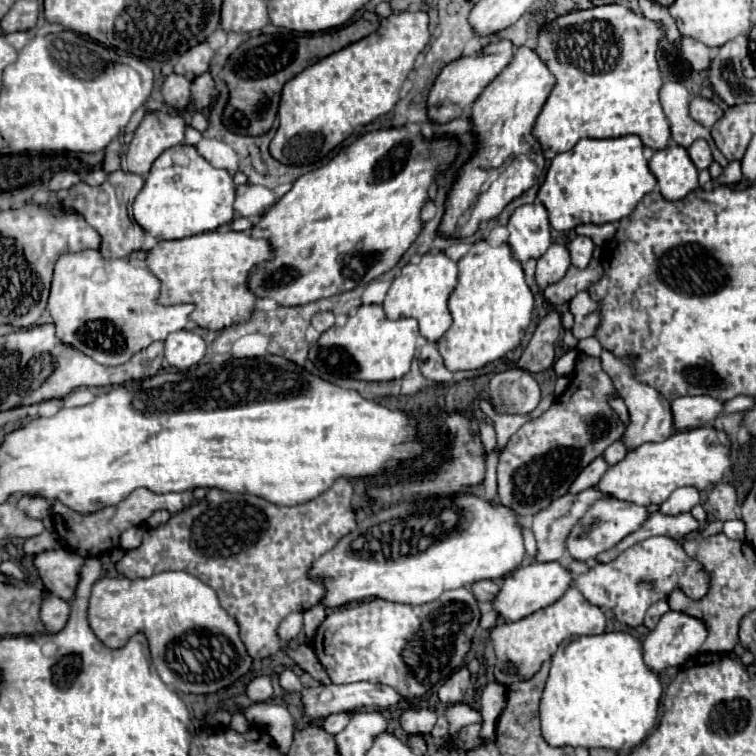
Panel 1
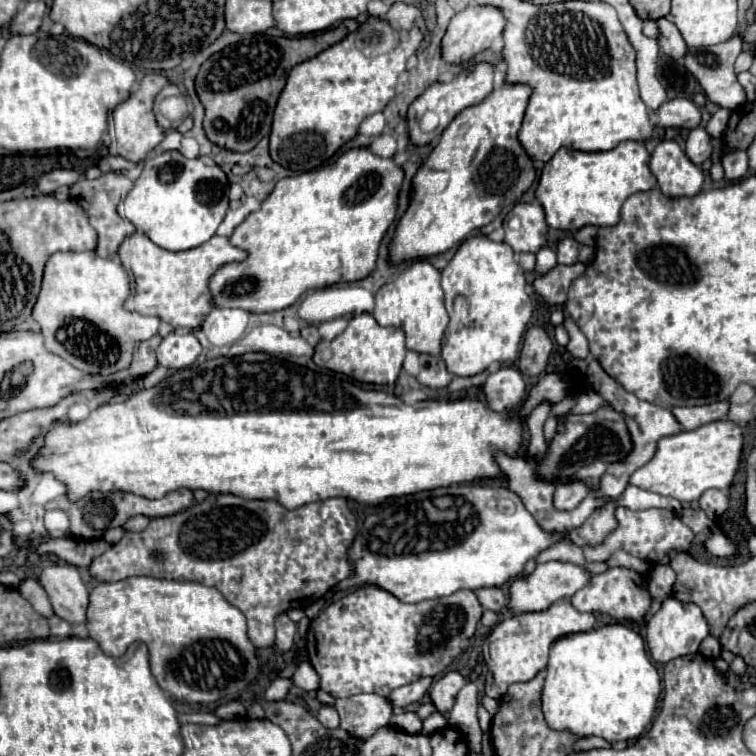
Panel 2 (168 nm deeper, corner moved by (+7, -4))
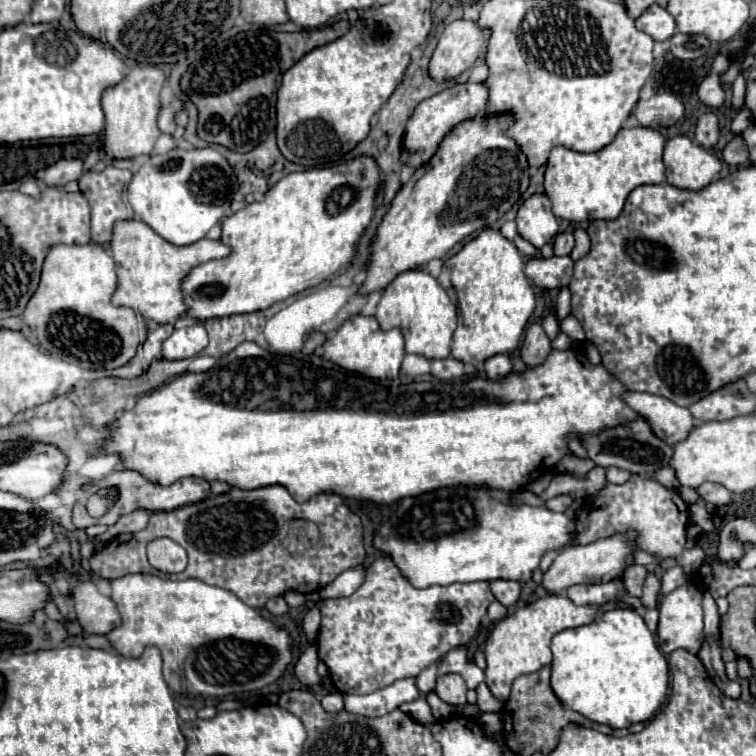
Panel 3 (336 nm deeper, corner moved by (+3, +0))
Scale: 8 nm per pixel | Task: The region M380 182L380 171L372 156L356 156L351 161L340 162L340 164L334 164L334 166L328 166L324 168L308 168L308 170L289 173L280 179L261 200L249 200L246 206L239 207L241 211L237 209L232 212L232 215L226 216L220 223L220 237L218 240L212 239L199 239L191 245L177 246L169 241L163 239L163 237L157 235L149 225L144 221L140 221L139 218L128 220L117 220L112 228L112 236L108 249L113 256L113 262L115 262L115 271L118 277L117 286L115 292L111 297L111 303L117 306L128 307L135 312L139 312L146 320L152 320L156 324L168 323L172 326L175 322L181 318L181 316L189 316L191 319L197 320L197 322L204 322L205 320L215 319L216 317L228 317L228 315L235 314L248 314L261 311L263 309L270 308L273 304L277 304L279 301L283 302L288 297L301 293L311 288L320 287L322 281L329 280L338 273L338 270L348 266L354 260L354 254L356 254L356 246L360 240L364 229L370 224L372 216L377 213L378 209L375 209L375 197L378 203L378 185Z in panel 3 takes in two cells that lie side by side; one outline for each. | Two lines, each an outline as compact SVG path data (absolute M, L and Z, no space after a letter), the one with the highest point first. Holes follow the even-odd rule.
M356 156L351 161L340 162L340 164L334 164L334 166L328 166L324 168L308 168L308 170L289 173L280 179L261 200L249 200L246 206L239 207L241 211L237 209L232 212L232 215L226 216L220 223L220 237L218 240L231 249L229 256L207 261L201 265L197 265L191 269L191 272L187 273L186 277L183 277L181 290L183 294L183 302L186 302L186 315L191 319L197 320L197 322L204 322L205 320L215 319L216 317L228 317L228 315L235 314L248 314L261 311L263 309L270 308L273 304L277 304L279 301L283 302L288 297L301 293L311 288L320 287L322 281L329 280L338 273L338 270L348 266L354 260L354 254L356 254L356 246L360 240L364 229L370 224L372 216L377 213L378 209L375 209L375 197L378 203L378 185L380 182L380 171L372 156Z
M136 217L114 223L108 249L113 256L118 277L111 303L133 309L157 325L168 323L172 326L187 311L181 290L183 277L197 265L227 257L231 253L231 249L219 240L207 238L199 239L191 245L173 245Z

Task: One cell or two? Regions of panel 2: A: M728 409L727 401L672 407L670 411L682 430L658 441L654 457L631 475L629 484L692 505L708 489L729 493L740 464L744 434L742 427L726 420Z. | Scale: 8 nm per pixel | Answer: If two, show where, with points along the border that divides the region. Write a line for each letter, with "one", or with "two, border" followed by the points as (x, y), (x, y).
A: two, border (725, 420), (713, 420), (691, 430), (682, 430)

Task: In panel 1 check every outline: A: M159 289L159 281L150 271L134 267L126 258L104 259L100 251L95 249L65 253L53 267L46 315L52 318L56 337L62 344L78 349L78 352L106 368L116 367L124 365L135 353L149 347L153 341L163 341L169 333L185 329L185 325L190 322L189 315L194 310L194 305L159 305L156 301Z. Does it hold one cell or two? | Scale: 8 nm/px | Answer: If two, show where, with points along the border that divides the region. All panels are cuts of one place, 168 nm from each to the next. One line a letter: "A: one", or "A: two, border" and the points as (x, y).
A: one

